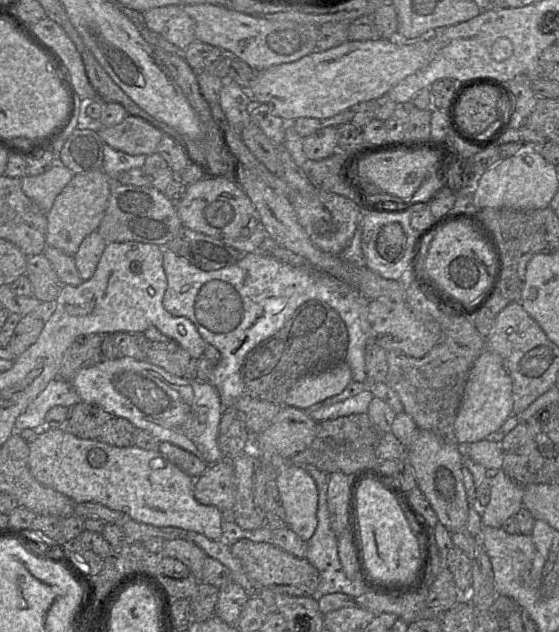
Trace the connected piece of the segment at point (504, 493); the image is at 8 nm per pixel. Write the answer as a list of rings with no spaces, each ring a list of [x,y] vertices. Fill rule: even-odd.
[[[503,470],[492,477],[490,501],[481,515],[482,525],[499,528],[523,507],[523,486],[517,484]]]

